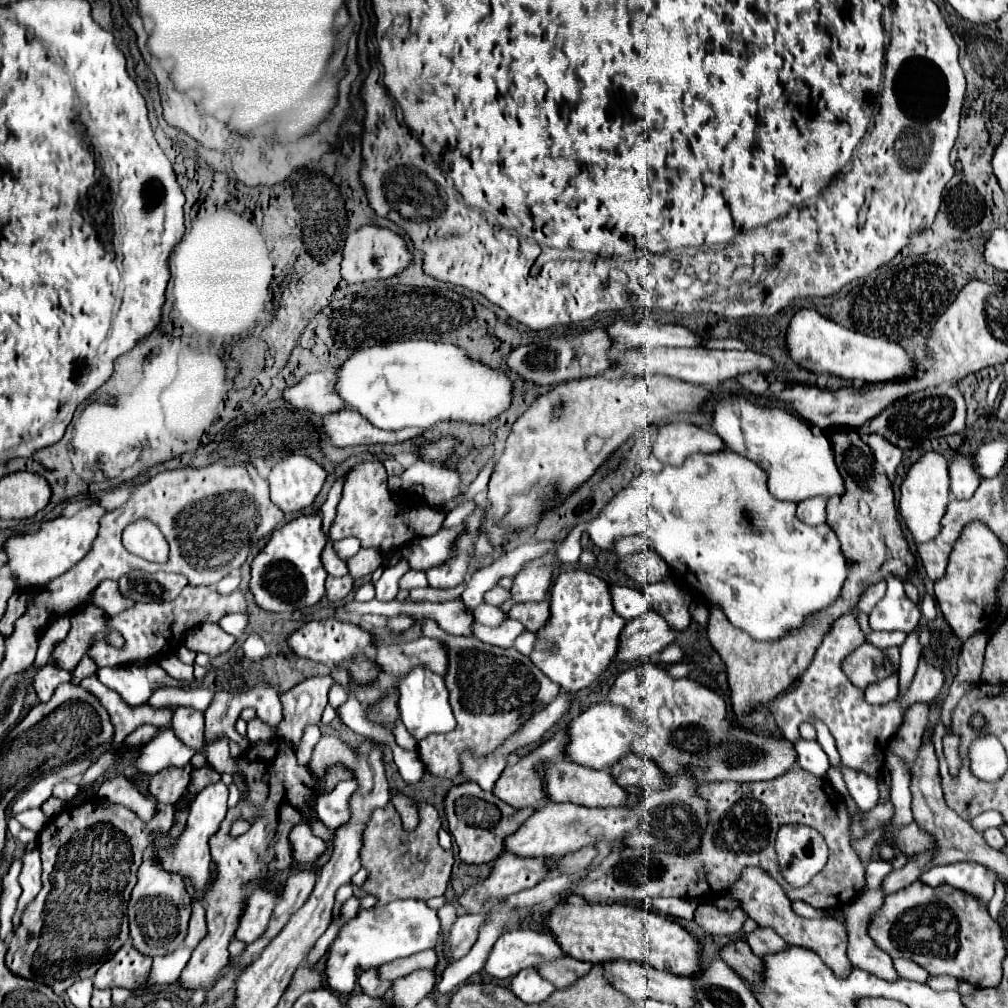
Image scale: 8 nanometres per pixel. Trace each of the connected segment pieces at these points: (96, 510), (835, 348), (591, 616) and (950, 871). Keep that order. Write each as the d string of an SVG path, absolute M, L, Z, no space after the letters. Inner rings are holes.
M93 503L89 507L79 509L73 517L57 517L53 521L43 523L43 527L35 533L23 533L7 539L5 551L9 557L9 567L13 571L13 577L21 587L45 587L55 577L69 571L73 565L77 565L91 549L97 533L99 533L99 519L107 513L107 509L99 503Z
M801 309L789 323L787 329L787 349L793 361L813 373L831 373L847 381L859 379L865 383L889 383L889 381L909 381L917 375L917 359L907 353L895 341L867 337L835 321L819 315L813 309Z
M583 569L561 571L557 575L553 587L551 587L551 619L549 619L549 625L539 631L541 641L545 641L545 645L557 643L557 653L549 653L549 651L537 647L537 651L531 655L531 659L551 681L559 683L563 691L575 693L583 687L593 685L601 677L601 673L607 669L607 665L615 659L615 653L619 647L619 635L621 635L623 627L625 627L625 619L615 613L615 609L611 605L609 587L603 579L599 579L597 575L583 571Z
M973 861L935 865L935 867L927 869L919 877L919 881L923 881L929 887L949 883L955 889L961 889L961 891L975 895L983 903L991 901L993 887L995 887L995 875L987 867L983 867L981 863L973 863Z

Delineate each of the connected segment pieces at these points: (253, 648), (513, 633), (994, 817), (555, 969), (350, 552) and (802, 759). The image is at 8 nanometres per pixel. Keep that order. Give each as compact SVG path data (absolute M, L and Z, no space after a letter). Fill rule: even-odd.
M255 632L250 633L243 643L243 660L261 662L268 652L262 638Z
M505 621L503 625L499 627L485 627L485 625L479 625L475 623L473 625L473 633L477 639L489 643L489 645L495 645L495 647L503 647L503 649L509 649L513 647L515 639L525 631L525 627L519 623L519 621Z
M985 811L985 813L981 813L979 817L975 817L973 821L971 821L971 825L979 831L979 833L983 833L985 829L991 829L991 827L1001 827L1005 821L1003 821L1003 815L999 813L999 811Z
M563 957L559 961L553 961L547 963L547 965L541 965L541 975L551 981L555 985L555 989L567 989L569 985L573 985L573 981L577 981L579 977L587 975L591 971L591 963L587 961L579 961L579 959L573 959L573 957Z
M349 537L349 539L343 539L339 543L333 543L333 549L335 549L335 553L341 559L351 559L353 555L357 555L357 551L361 549L361 545L359 545L359 541L355 537Z
M799 739L795 743L795 749L799 753L797 763L801 765L801 769L817 775L817 777L825 777L827 769L829 769L829 759L825 755L825 751L821 749L821 745L817 741L805 741Z

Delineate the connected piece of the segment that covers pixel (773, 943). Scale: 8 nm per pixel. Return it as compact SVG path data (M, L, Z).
M763 927L747 935L747 943L753 949L753 953L757 953L757 957L767 957L787 947L787 943L773 929L763 929Z

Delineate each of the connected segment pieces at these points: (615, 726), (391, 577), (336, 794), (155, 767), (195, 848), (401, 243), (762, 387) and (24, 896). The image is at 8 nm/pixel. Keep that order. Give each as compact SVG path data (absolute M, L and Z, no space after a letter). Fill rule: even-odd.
M597 703L569 723L567 755L571 757L571 761L585 767L611 769L611 765L629 755L629 745L633 743L635 737L637 737L635 721L623 707L611 703Z
M403 558L397 565L393 567L385 567L381 579L375 583L375 591L377 591L377 599L383 602L395 600L399 592L400 578L410 570L408 561Z
M355 780L341 781L333 791L317 798L315 811L325 826L336 829L349 820L350 811L347 811L347 807L357 787Z
M167 729L165 733L159 733L151 743L147 743L141 749L141 755L137 759L137 773L141 777L155 775L157 771L165 767L185 767L189 765L191 757L195 755L193 749L187 745L181 745L177 737L173 737L173 731Z
M223 781L205 787L201 793L197 793L197 797L191 805L189 819L187 819L187 825L185 825L181 837L167 841L167 843L159 841L159 845L163 845L163 849L167 849L167 851L173 851L173 855L155 855L153 859L163 869L177 873L183 879L189 879L195 889L207 889L213 883L213 861L209 855L209 837L215 835L217 829L221 827L225 813L227 813L227 787L223 785Z
M365 225L351 233L347 237L345 249L343 249L343 263L341 263L341 275L347 283L365 283L375 279L391 279L401 275L409 265L413 263L413 253L407 247L405 237L397 235L391 229Z
M753 371L753 373L749 373L749 375L743 375L743 377L739 379L739 383L743 385L743 389L747 389L749 393L755 393L755 395L765 393L765 391L769 389L767 377L763 377L763 375L757 373L757 371Z
M33 849L29 853L25 853L21 857L21 875L19 875L19 885L23 889L19 901L17 901L17 909L13 915L13 931L15 927L21 923L21 913L25 911L25 907L37 897L37 893L41 891L41 859L39 859L39 851Z

